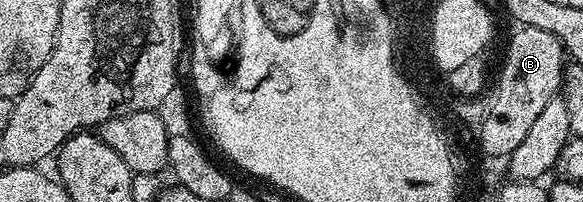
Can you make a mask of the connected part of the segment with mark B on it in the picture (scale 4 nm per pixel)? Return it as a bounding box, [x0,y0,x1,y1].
[480,28,567,158]

